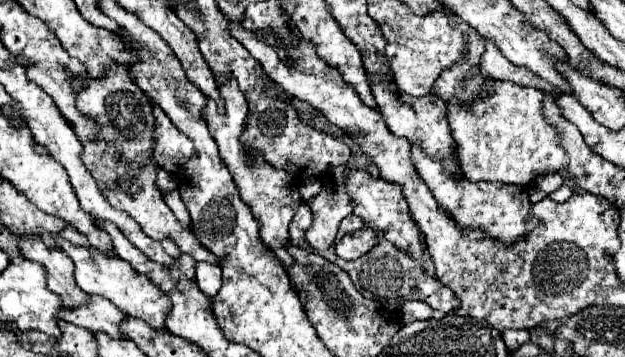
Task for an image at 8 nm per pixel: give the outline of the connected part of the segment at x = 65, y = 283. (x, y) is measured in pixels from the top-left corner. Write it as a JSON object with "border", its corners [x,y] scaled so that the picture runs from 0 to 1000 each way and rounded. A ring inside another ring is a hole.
{"border":[[[29,672],[29,689],[38,723],[54,728],[77,756],[77,807],[99,829],[106,863],[125,863],[144,846],[144,824],[131,818],[118,784],[118,734],[106,706],[77,700],[74,683],[61,683],[61,672]]]}

